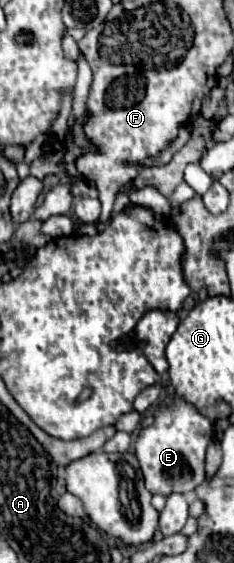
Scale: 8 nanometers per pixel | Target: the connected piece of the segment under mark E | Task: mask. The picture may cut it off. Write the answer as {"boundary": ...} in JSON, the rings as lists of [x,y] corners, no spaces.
{"boundary":[[[168,395],[156,409],[154,423],[140,431],[136,439],[136,457],[140,461],[146,489],[152,495],[170,493],[192,493],[204,477],[204,455],[212,441],[214,425],[210,419],[202,417],[190,403],[182,401],[178,395]]]}

